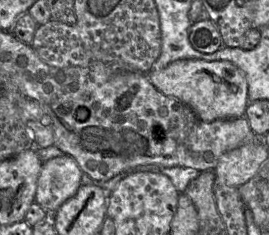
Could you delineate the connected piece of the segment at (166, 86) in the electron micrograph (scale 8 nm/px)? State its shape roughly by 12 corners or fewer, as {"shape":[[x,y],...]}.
{"shape":[[176,60],[147,75],[204,122],[245,115],[229,61]]}

